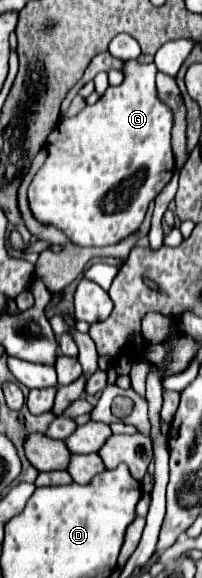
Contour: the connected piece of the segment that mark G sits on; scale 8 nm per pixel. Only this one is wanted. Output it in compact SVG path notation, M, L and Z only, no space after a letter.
M127 61L125 79L121 85L107 87L95 105L89 105L79 115L65 119L47 137L49 157L29 187L29 207L41 223L59 227L73 243L81 247L115 245L135 233L145 219L149 203L173 177L173 111L157 95L155 73L155 63L141 65L137 61Z

